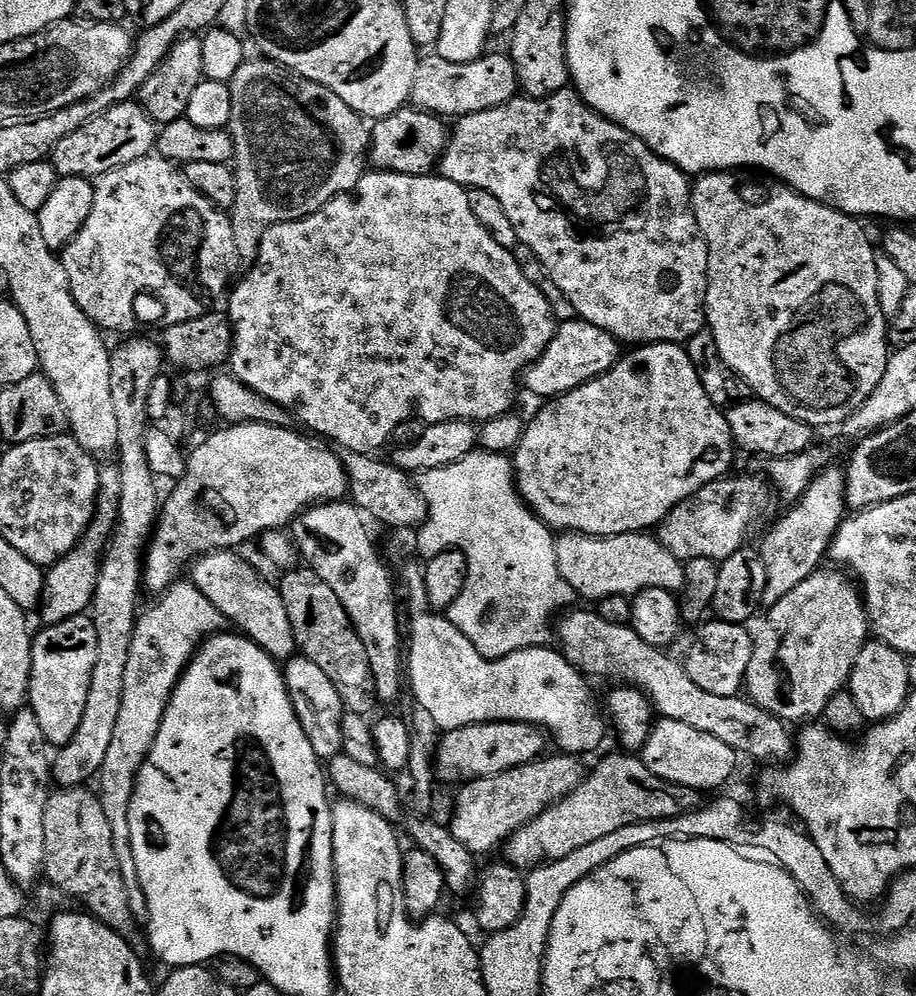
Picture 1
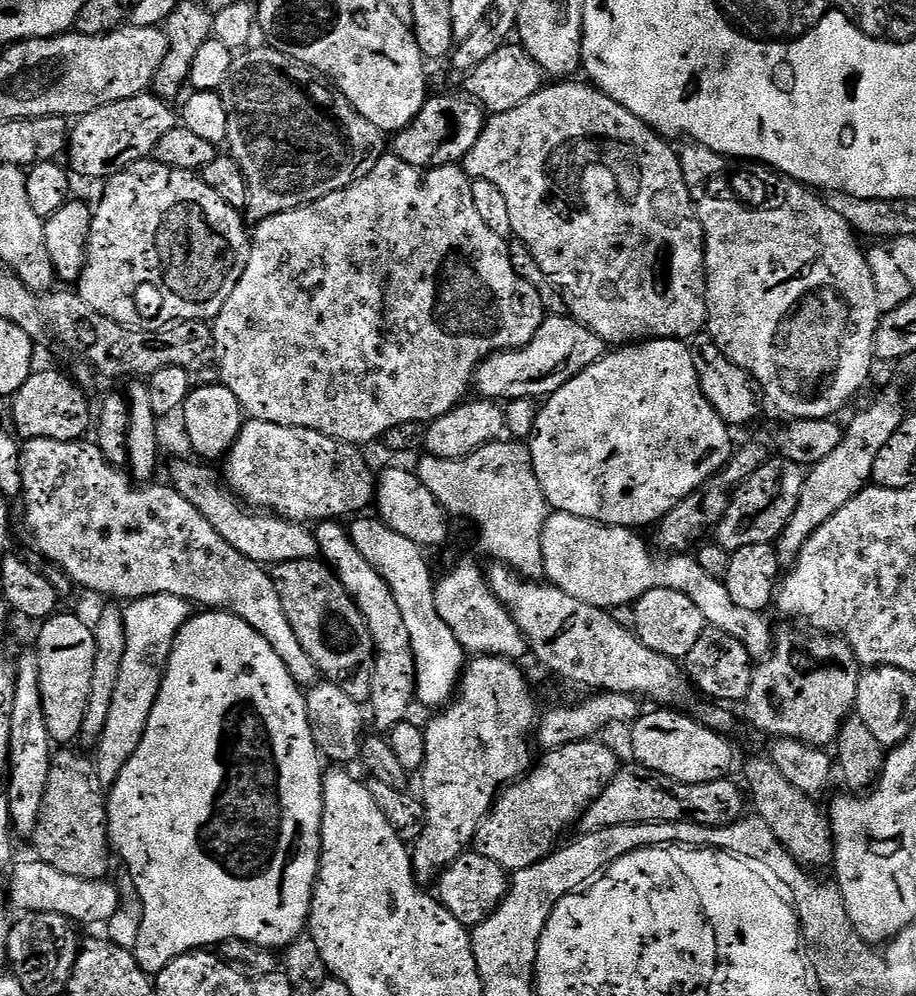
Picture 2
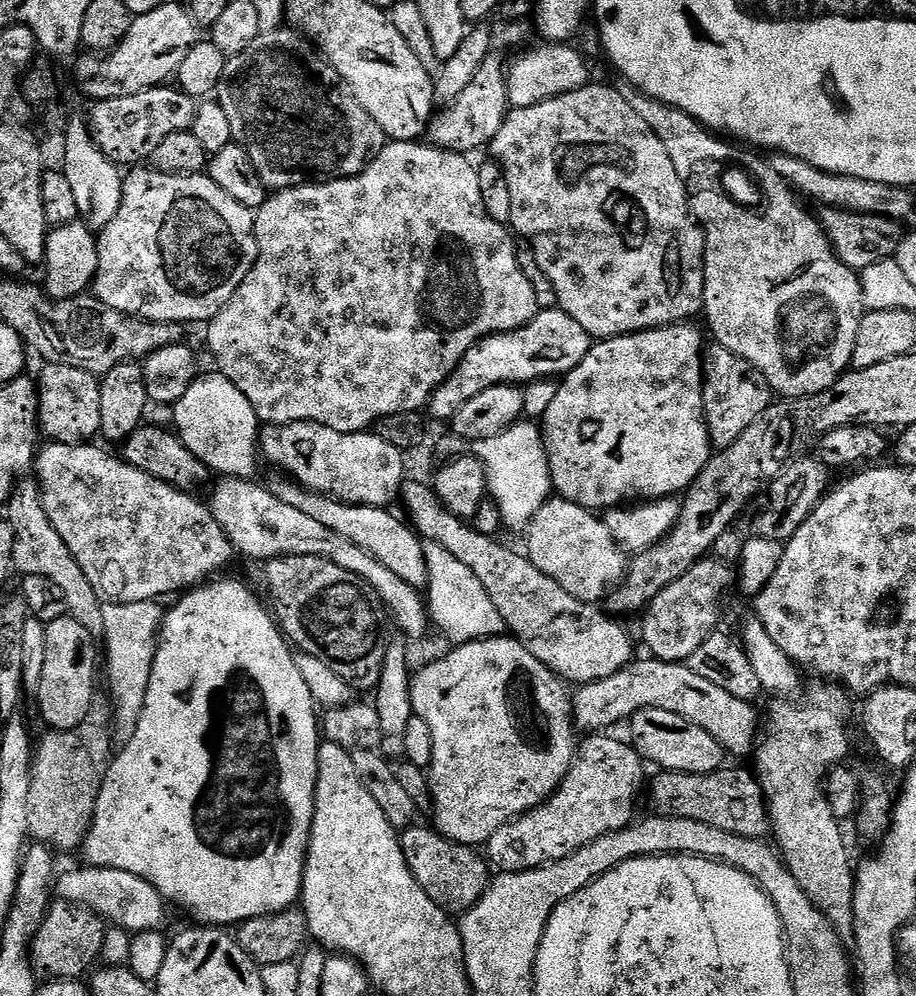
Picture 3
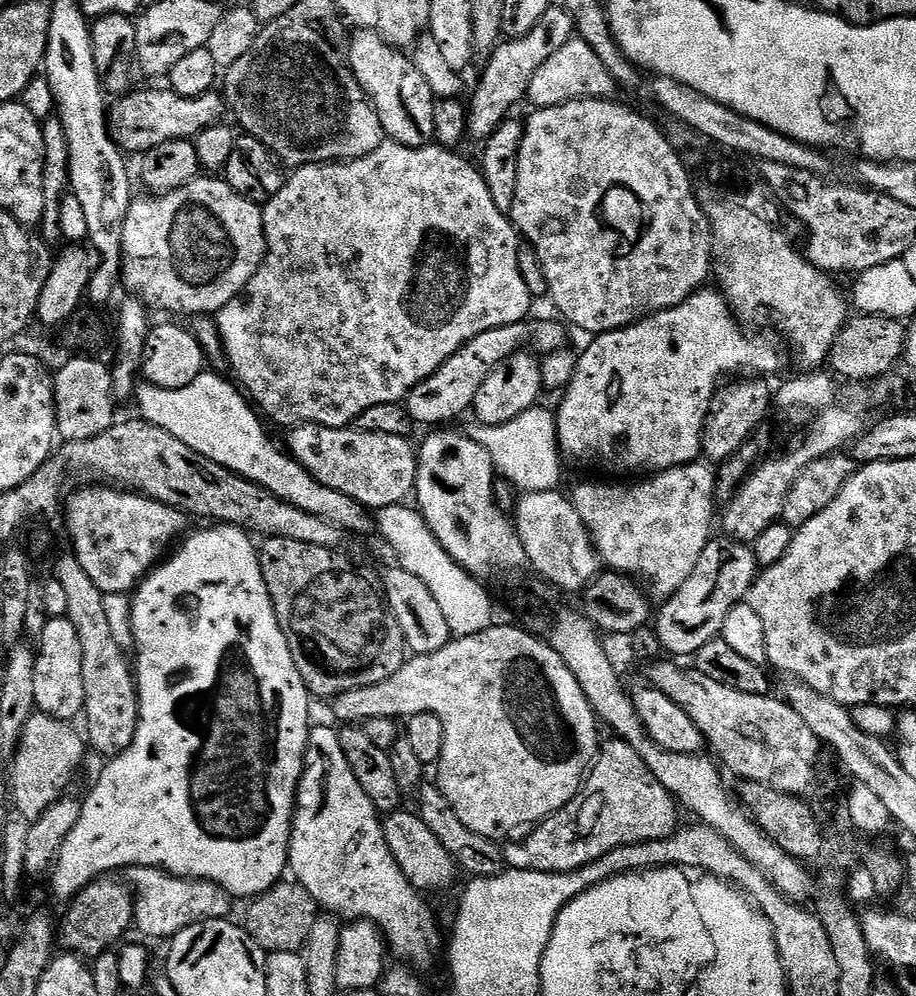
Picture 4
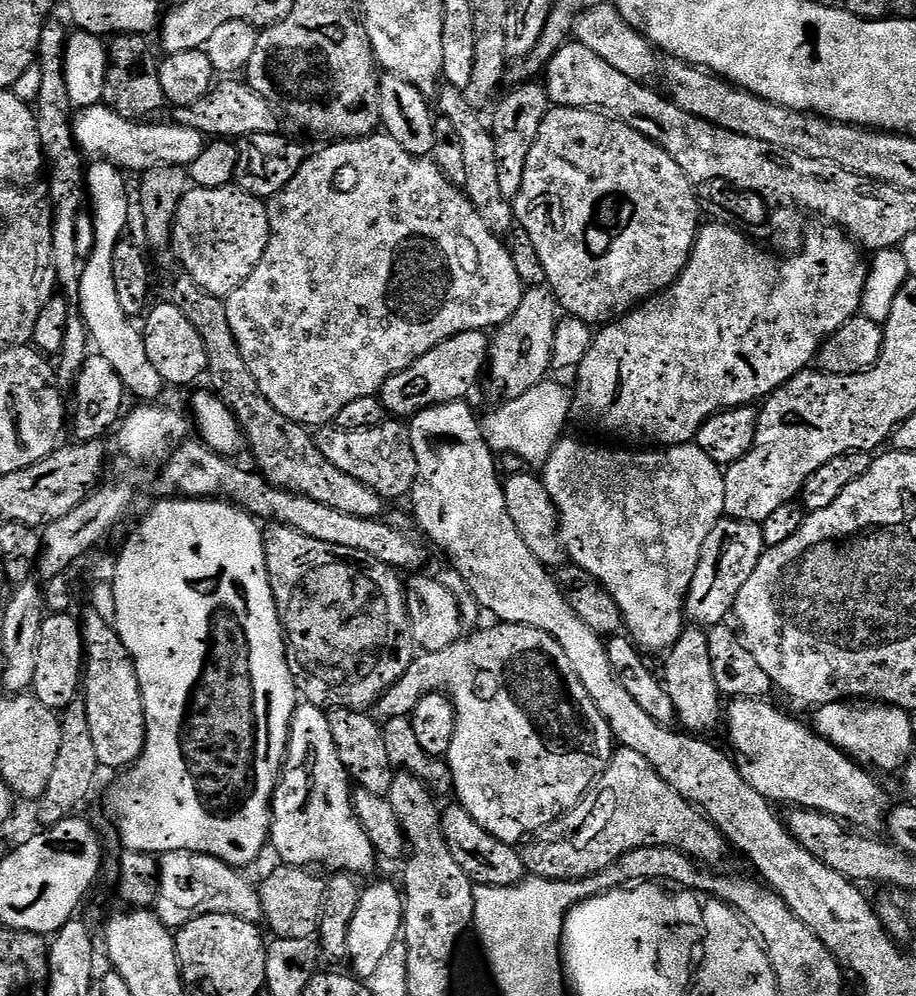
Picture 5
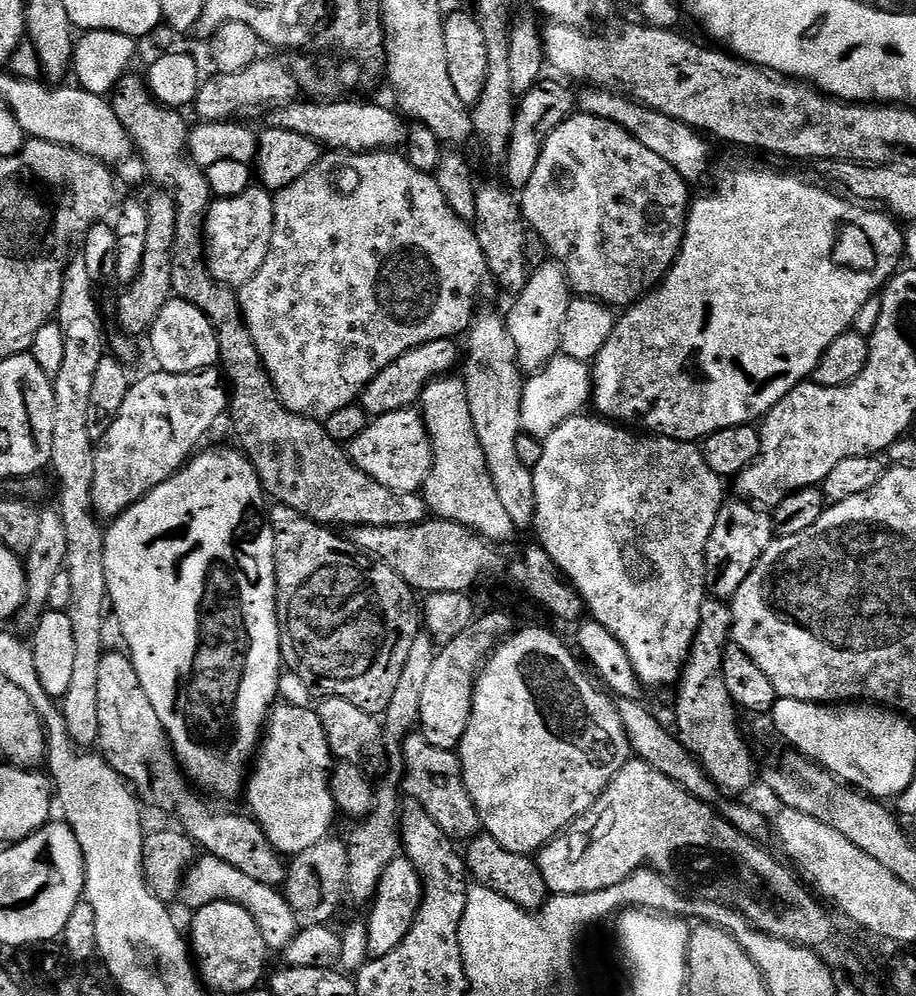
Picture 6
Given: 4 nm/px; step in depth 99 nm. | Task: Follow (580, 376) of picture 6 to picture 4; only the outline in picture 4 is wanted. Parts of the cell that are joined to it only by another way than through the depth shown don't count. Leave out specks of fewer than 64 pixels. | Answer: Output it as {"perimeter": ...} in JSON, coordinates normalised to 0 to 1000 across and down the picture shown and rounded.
{"perimeter":[[[586,408],[546,428],[531,428],[523,424],[516,427],[515,431],[510,431],[511,439],[533,453],[538,470],[549,481],[551,478],[561,489],[568,490],[569,495],[600,494],[612,489],[614,455],[607,445],[607,419],[602,413]]]}

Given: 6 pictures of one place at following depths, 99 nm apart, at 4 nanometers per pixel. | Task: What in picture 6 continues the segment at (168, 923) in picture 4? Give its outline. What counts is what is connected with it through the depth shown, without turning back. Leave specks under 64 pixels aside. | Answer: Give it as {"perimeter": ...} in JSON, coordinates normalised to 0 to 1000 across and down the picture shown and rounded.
{"perimeter":[[[223,857],[211,863],[201,879],[201,885],[197,891],[195,907],[201,907],[206,914],[213,914],[221,910],[229,910],[229,906],[246,904],[255,906],[277,922],[277,927],[286,938],[294,954],[309,954],[312,946],[321,942],[325,935],[323,919],[317,914],[314,903],[311,902],[306,892],[296,892],[290,886],[282,886],[251,865],[242,865],[238,861]]]}

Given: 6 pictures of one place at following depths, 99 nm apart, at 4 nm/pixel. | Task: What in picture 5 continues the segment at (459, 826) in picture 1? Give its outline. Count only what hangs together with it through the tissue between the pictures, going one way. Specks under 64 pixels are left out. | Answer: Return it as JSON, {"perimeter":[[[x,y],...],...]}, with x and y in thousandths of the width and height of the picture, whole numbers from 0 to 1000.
{"perimeter":[[[678,750],[669,754],[668,763],[655,780],[653,790],[645,802],[635,803],[626,815],[616,816],[612,822],[588,836],[576,849],[578,851],[573,850],[570,855],[572,874],[593,884],[634,884],[662,873],[662,869],[675,865],[679,857],[705,849],[740,851],[748,859],[754,859],[757,863],[769,869],[786,869],[786,866],[794,861],[795,855],[797,856],[795,844],[759,807],[742,800],[712,772],[710,765],[701,761],[701,757],[692,757],[692,753]]]}

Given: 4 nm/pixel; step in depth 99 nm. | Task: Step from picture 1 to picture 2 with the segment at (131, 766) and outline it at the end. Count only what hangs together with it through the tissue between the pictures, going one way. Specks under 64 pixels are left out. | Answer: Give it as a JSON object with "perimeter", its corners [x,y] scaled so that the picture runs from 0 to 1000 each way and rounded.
{"perimeter":[[[190,596],[157,598],[153,602],[143,603],[134,611],[138,657],[133,657],[133,673],[129,676],[124,705],[120,705],[120,718],[116,720],[116,729],[104,748],[106,751],[103,766],[107,773],[107,781],[115,789],[120,789],[127,784],[129,777],[133,777],[133,769],[138,769],[146,753],[151,753],[151,745],[155,745],[155,737],[159,733],[164,713],[168,713],[168,705],[177,689],[177,681],[192,638],[211,614],[211,607],[206,603],[194,600]]]}

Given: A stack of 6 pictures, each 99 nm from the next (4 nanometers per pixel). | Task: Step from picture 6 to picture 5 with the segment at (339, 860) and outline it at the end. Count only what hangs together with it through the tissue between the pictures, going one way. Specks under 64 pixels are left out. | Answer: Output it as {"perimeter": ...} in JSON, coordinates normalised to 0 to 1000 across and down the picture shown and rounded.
{"perimeter":[[[306,867],[289,882],[283,885],[282,895],[286,914],[287,927],[293,928],[291,935],[301,942],[342,943],[349,934],[349,919],[354,905],[355,881],[335,871],[322,871],[316,867]]]}

